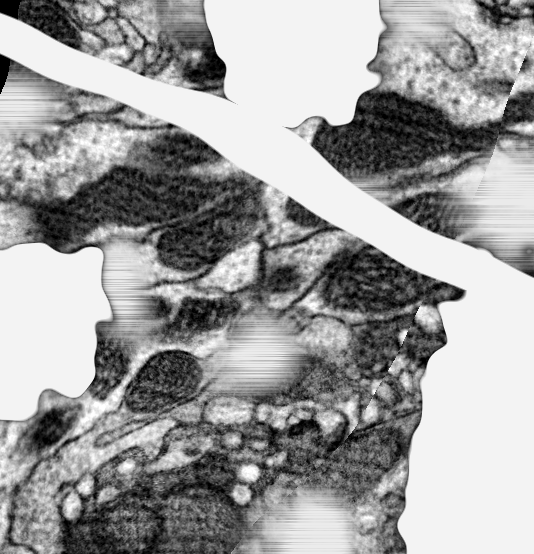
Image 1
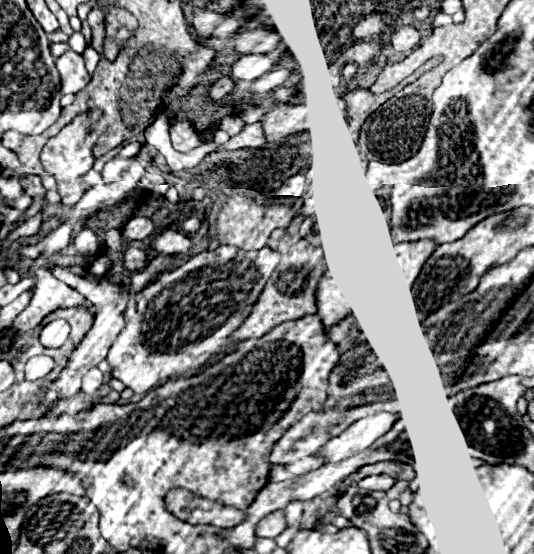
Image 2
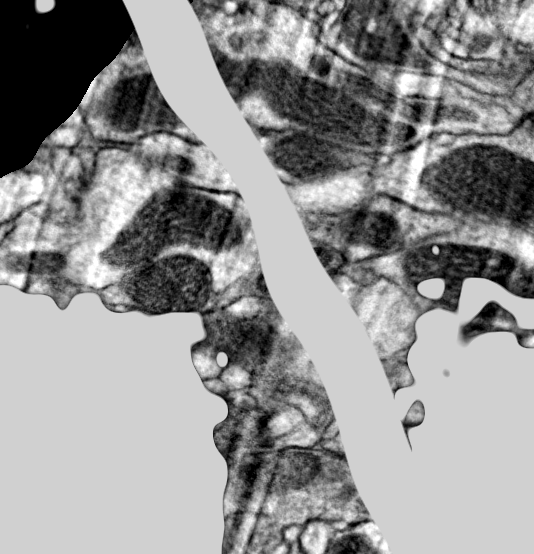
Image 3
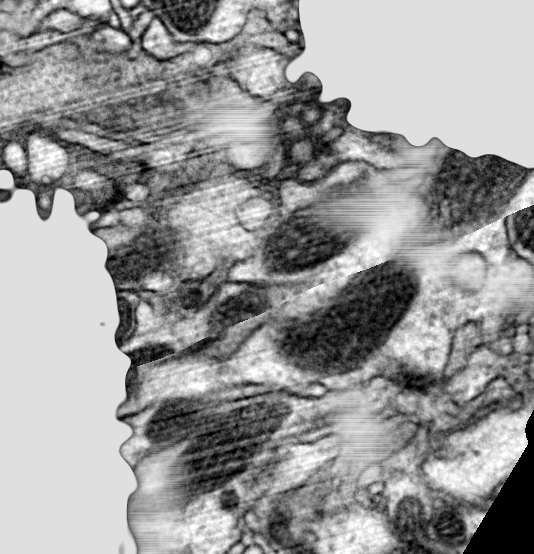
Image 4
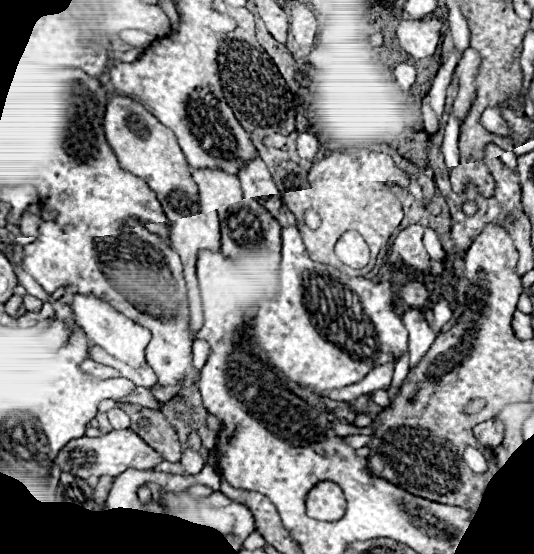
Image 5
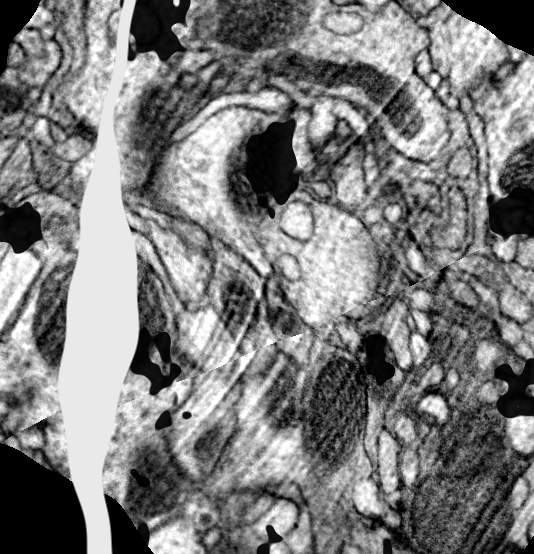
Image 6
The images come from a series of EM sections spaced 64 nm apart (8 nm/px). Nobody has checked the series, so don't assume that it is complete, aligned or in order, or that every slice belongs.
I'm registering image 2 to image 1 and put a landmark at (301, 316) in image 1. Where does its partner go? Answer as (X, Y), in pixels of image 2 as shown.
(272, 247)

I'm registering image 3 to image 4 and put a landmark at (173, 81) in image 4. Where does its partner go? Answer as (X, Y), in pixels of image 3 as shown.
(316, 496)

